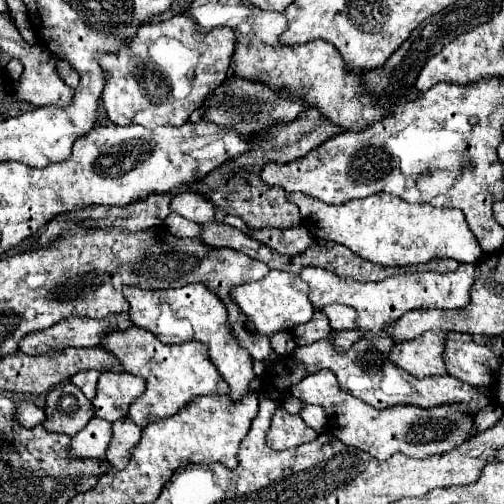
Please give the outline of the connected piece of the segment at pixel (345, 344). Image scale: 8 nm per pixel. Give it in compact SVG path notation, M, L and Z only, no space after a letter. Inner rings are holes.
M339 331L339 333L333 333L333 339L335 339L335 345L337 349L349 349L357 339L359 339L359 333L357 331Z

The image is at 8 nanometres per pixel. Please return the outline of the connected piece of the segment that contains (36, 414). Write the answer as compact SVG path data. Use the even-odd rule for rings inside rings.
M15 401L15 419L23 427L31 429L31 427L35 427L35 425L45 421L45 411L41 407L29 403L29 401Z

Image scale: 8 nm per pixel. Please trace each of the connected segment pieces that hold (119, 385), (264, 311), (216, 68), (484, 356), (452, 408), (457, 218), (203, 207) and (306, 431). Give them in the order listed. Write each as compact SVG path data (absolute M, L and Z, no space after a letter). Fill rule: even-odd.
M105 371L99 377L97 383L97 395L93 399L95 417L101 417L105 421L117 421L127 417L129 405L143 395L143 389L147 383L141 377L135 377L133 373L111 373Z
M269 271L267 277L251 283L243 283L231 289L231 299L237 303L241 313L255 323L259 335L273 337L275 333L289 333L295 325L311 321L315 309L307 297L309 285L293 273L287 271Z
M183 11L171 19L159 23L145 23L129 47L121 49L117 55L101 55L99 63L107 71L107 85L103 89L103 105L109 119L115 125L143 125L147 129L159 125L183 125L189 121L191 113L199 109L203 97L207 97L223 77L229 73L235 47L235 29L215 27L209 33L201 33L199 25Z
M449 333L445 343L445 363L449 375L473 387L491 387L497 381L499 361L495 353L465 333Z
M323 369L303 377L289 389L291 395L303 403L319 403L329 417L331 433L345 445L371 453L377 459L389 459L393 453L405 453L409 457L431 457L455 449L469 439L473 429L473 415L465 413L461 405L443 405L433 409L419 409L413 405L399 405L391 409L375 409L345 391L339 391L337 379L331 371Z
M287 193L287 199L301 209L303 225L313 237L337 241L359 257L377 265L419 265L431 259L455 259L459 263L477 263L483 249L459 209L437 209L415 205L395 195L379 193L365 199L351 199L341 205L327 205L305 193Z
M191 191L177 193L175 199L171 201L171 209L195 223L205 223L205 221L215 219L215 215L213 215L215 207L211 205L211 201L199 193L191 193Z
M277 409L275 417L277 419L271 421L271 429L267 433L267 443L271 445L271 449L291 449L309 443L317 437L317 433L311 427L307 427L303 419L285 419L289 417L285 409Z

